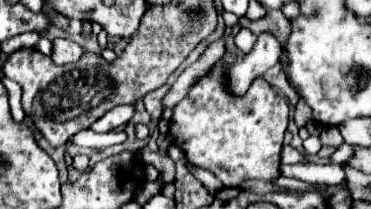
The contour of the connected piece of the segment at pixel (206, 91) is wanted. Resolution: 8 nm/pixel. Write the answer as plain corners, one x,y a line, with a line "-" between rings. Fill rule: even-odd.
218,63
216,69
202,77
174,107
174,115
170,119
170,133
174,135
174,143
178,143
190,163
212,171
214,177
224,183
224,187
240,187
246,179
274,181
280,177
280,151
284,133
288,129
288,103
262,77
250,85
244,97
234,99
232,95
226,95
222,69
224,67

